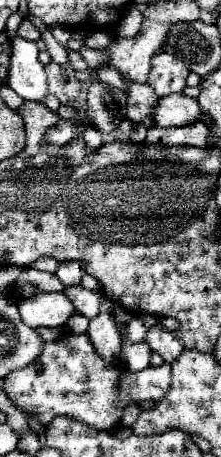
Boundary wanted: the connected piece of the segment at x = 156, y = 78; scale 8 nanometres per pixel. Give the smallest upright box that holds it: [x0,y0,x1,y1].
[148,51,190,97]

